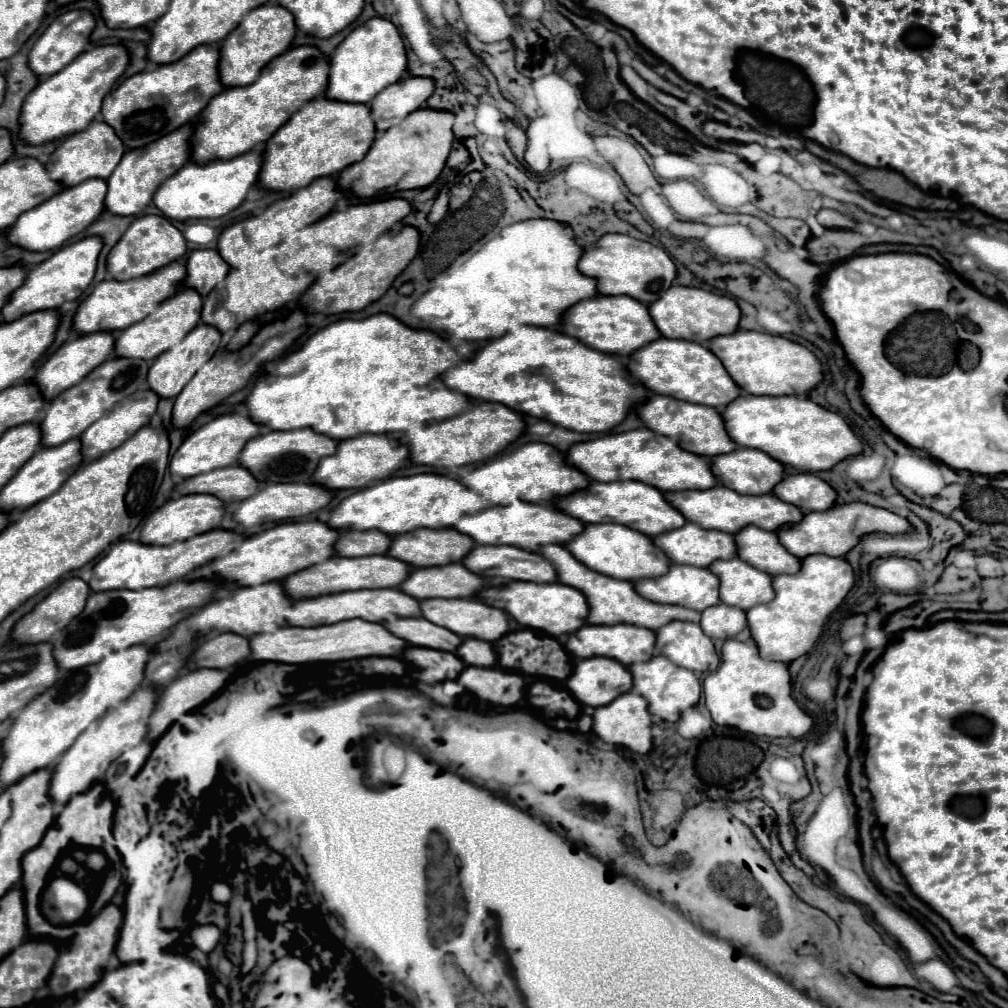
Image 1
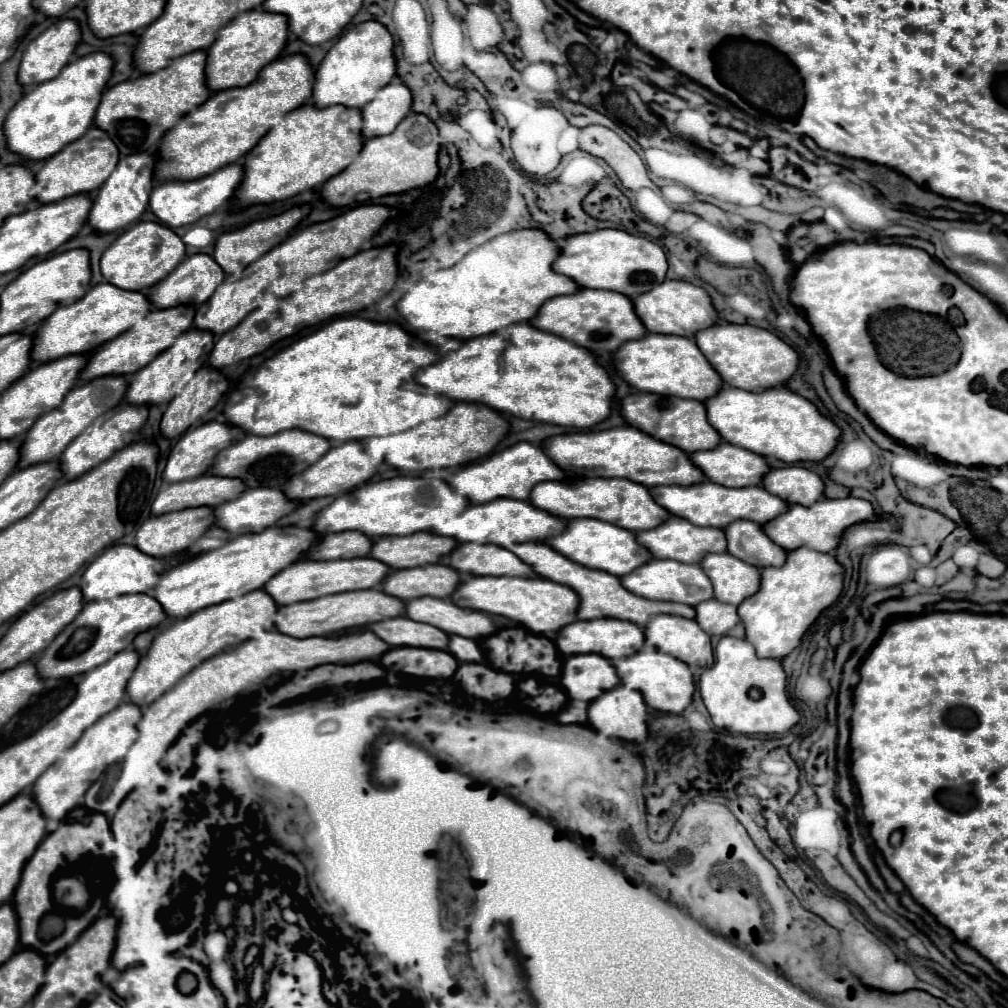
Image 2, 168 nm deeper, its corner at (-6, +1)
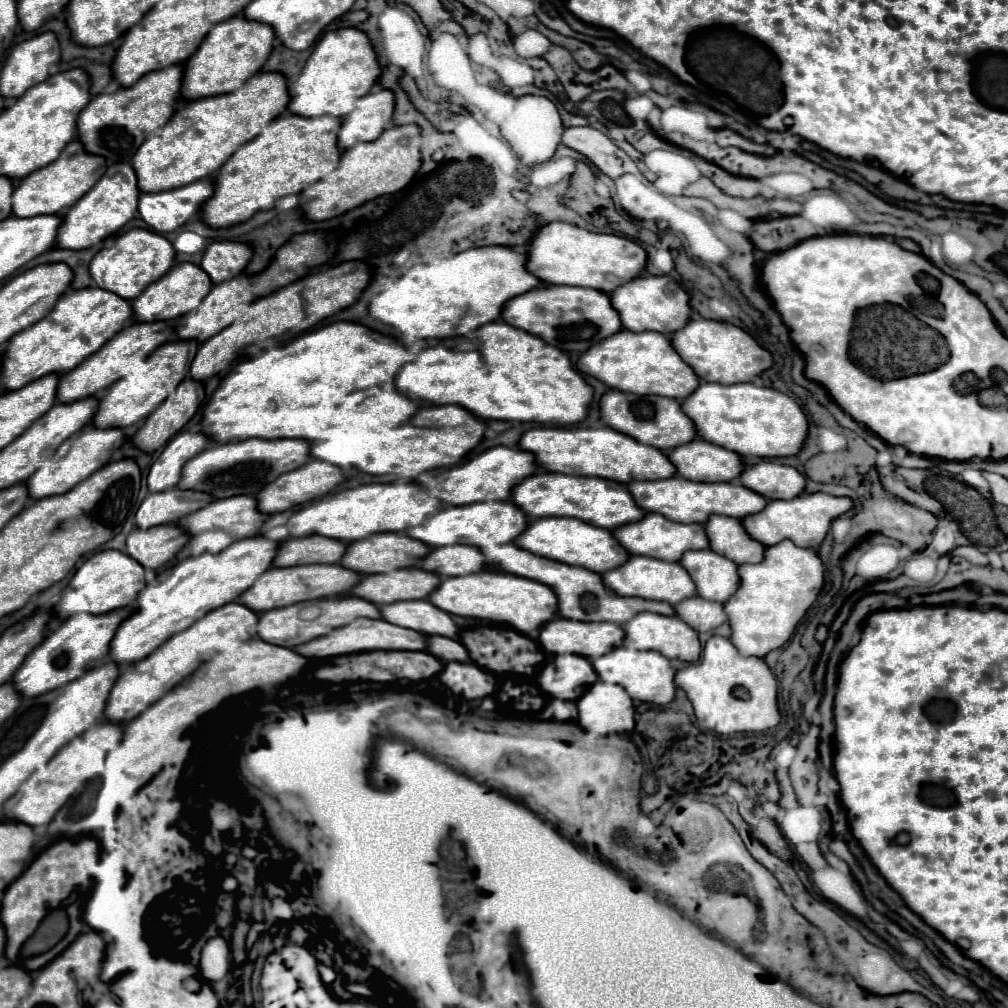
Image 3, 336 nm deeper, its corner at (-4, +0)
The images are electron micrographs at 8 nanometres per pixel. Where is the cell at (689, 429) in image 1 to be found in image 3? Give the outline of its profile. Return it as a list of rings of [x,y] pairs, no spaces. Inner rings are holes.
[[[609,390],[599,400],[599,414],[609,428],[615,428],[617,432],[623,432],[639,440],[641,444],[659,448],[663,452],[669,452],[679,444],[691,442],[697,436],[693,422],[681,412],[681,404],[673,398],[637,396],[637,394],[625,394],[619,390]]]

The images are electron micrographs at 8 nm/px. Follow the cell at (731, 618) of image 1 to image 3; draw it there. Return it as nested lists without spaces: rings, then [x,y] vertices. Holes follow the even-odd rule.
[[[699,596],[687,598],[673,606],[675,616],[681,618],[685,624],[689,624],[695,632],[709,632],[723,622],[727,622],[727,614],[723,610],[723,604],[709,602]]]

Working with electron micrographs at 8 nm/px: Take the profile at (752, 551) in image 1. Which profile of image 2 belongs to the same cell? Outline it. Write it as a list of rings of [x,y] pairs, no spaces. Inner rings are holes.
[[[745,519],[733,521],[725,527],[725,535],[729,543],[727,551],[737,559],[761,569],[785,565],[787,551],[777,547],[777,543],[773,543],[757,523]]]

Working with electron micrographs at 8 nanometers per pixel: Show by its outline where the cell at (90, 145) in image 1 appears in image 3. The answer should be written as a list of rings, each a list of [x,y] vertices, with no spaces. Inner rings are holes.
[[[73,140],[63,148],[61,156],[55,162],[35,170],[33,174],[29,174],[19,182],[19,186],[13,192],[13,214],[17,218],[61,214],[67,208],[71,208],[71,204],[75,204],[79,196],[85,196],[99,180],[99,176],[103,176],[103,172],[105,172],[105,158],[87,154],[81,142]]]

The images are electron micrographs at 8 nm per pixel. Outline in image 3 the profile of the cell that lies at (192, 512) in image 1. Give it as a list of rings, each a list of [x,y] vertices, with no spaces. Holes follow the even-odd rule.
[[[165,524],[155,528],[135,528],[127,536],[127,554],[143,568],[159,568],[169,562],[189,540],[187,532],[179,526]]]

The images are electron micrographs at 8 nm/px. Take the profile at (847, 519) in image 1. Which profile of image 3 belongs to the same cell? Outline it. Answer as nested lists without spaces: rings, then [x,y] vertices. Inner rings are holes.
[[[825,492],[801,494],[793,500],[771,500],[761,512],[741,518],[741,524],[745,532],[763,546],[773,546],[779,544],[781,540],[791,540],[795,546],[801,548],[819,548],[829,530],[829,522],[845,514],[851,506],[853,504],[849,498],[837,498]]]

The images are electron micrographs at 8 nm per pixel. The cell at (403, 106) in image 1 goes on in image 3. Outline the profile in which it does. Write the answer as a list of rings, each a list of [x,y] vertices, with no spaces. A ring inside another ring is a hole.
[[[379,90],[357,100],[351,114],[343,118],[337,144],[347,150],[359,142],[371,142],[389,126],[395,98],[389,90]]]

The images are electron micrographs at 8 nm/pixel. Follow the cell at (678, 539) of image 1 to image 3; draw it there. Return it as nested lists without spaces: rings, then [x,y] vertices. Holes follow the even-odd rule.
[[[647,512],[641,520],[623,524],[623,526],[615,528],[613,532],[615,532],[615,540],[619,540],[619,544],[623,544],[623,548],[627,548],[629,554],[641,554],[641,556],[651,556],[651,558],[659,558],[659,560],[677,562],[681,558],[681,554],[687,550],[709,548],[709,540],[705,536],[703,524],[681,524],[681,522],[667,520],[665,516],[655,514],[655,512]]]

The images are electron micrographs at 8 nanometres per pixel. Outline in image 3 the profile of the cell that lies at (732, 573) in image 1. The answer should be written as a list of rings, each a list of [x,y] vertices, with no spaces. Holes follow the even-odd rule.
[[[713,550],[685,552],[679,560],[695,580],[697,596],[713,602],[727,602],[727,598],[739,588],[737,564],[719,556]]]

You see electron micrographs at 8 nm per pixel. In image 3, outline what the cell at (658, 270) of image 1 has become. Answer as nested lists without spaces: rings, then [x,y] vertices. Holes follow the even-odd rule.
[[[549,222],[535,230],[527,250],[525,268],[545,284],[585,286],[613,292],[619,284],[631,282],[645,268],[647,256],[633,240],[615,234],[597,234],[567,222]]]

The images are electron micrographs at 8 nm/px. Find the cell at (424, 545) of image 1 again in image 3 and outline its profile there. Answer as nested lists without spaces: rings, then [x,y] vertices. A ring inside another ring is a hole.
[[[385,532],[379,536],[369,536],[367,540],[357,540],[355,544],[347,544],[347,552],[339,564],[357,574],[379,574],[379,572],[391,572],[397,568],[419,566],[423,556],[427,556],[427,552],[429,552],[429,548],[419,540],[413,540],[405,534]]]

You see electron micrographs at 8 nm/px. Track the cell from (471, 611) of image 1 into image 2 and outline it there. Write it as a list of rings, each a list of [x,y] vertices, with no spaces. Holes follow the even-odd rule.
[[[419,597],[407,601],[407,617],[413,621],[429,623],[449,635],[469,639],[483,639],[497,631],[497,623],[483,611],[469,611],[457,607],[451,599]]]

